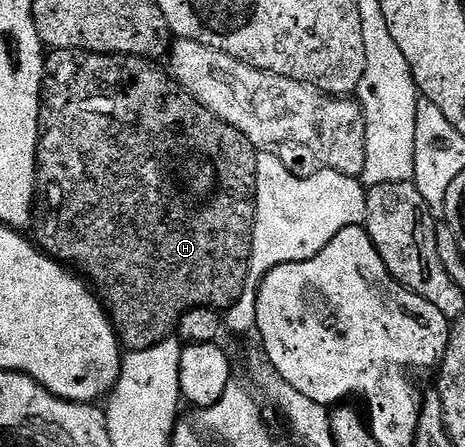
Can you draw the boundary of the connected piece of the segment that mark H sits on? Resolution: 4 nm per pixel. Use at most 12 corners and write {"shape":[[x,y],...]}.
{"shape":[[47,53],[45,253],[128,352],[248,281],[258,149],[139,56]]}

